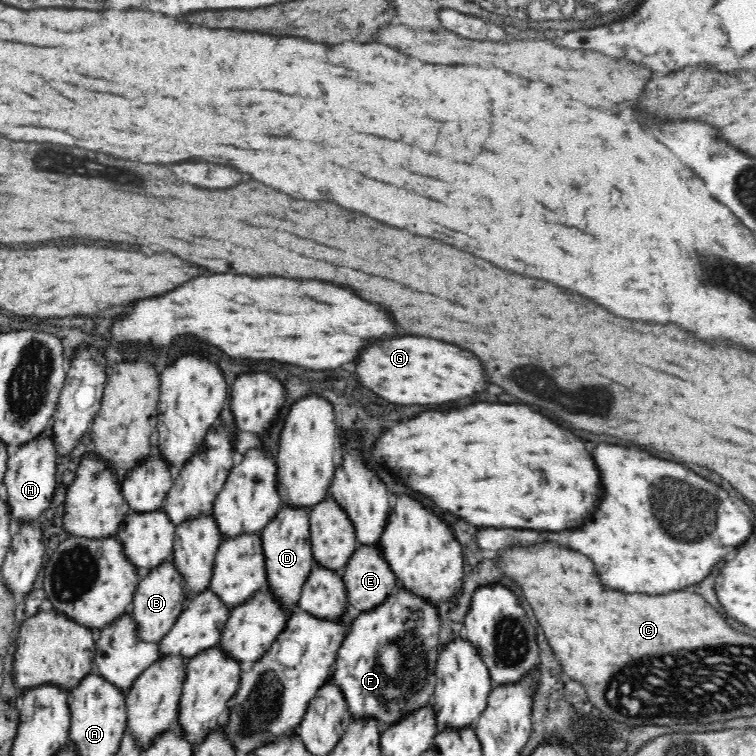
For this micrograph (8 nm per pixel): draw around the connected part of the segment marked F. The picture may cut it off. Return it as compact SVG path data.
M404 589L399 590L397 597L390 596L378 609L361 612L351 622L348 629L345 629L344 639L337 651L330 681L344 695L352 720L372 721L376 728L385 730L407 720L411 714L428 708L434 696L439 657L444 646L440 643L439 624L439 615L432 606L409 596Z

